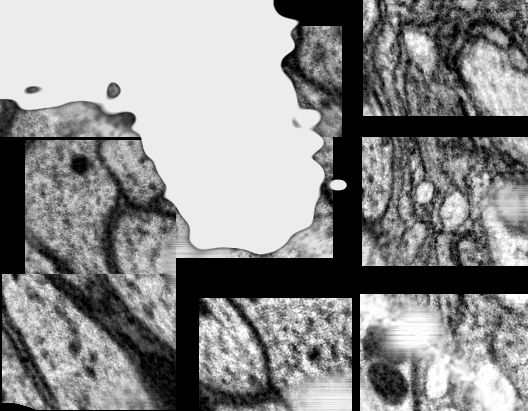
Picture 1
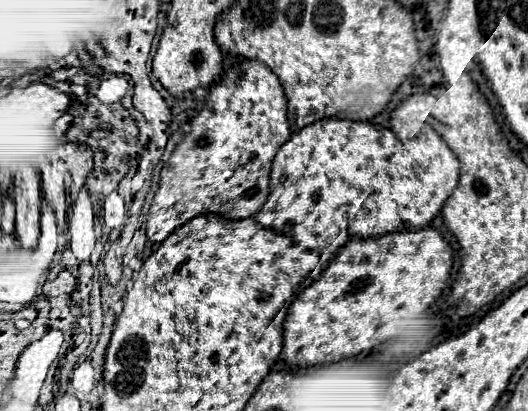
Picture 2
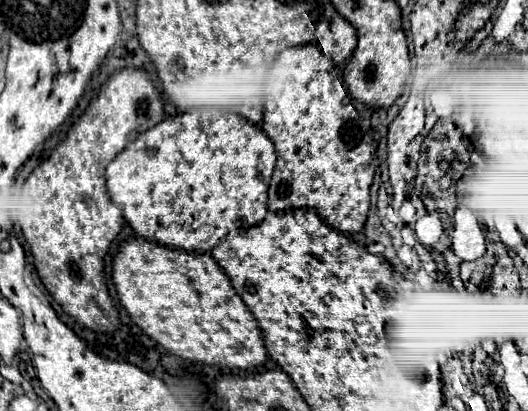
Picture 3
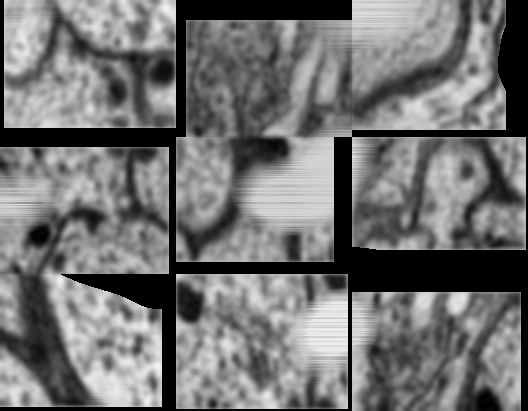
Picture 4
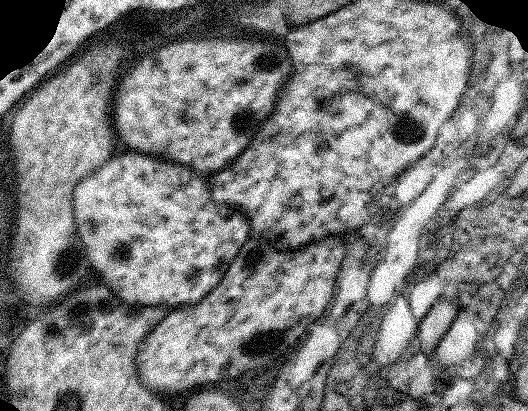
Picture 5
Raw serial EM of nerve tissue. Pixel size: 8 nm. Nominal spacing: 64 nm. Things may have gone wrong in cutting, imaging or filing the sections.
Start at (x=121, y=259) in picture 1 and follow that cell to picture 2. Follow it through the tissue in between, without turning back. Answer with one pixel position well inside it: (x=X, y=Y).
(x=381, y=286)

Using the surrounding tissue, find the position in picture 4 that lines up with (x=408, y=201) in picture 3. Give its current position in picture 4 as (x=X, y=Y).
(x=460, y=340)

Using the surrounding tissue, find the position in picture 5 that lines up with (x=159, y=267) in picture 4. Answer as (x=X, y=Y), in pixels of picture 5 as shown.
(x=150, y=190)

